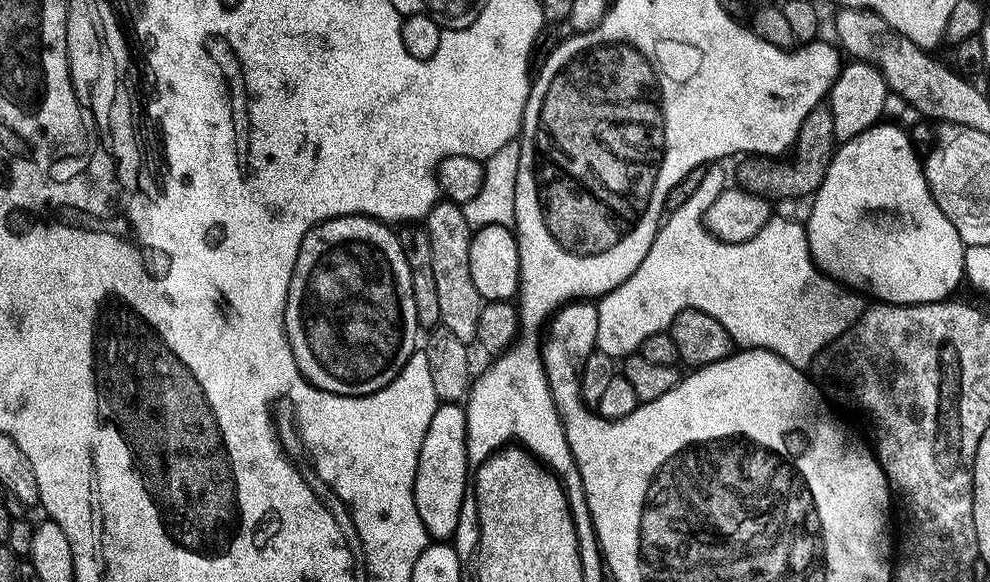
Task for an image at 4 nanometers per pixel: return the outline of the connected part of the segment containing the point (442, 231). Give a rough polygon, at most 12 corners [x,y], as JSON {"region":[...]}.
{"region":[[463,207],[427,218],[440,323],[464,344],[485,300],[470,275],[474,229]]}

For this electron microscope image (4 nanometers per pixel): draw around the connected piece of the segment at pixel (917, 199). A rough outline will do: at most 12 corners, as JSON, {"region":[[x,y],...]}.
{"region":[[881,122],[832,157],[806,220],[821,272],[943,304],[966,245]]}

